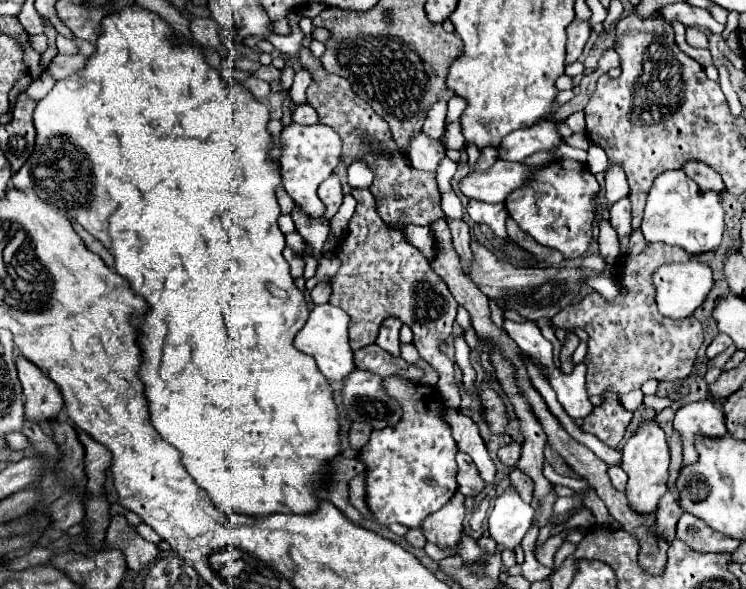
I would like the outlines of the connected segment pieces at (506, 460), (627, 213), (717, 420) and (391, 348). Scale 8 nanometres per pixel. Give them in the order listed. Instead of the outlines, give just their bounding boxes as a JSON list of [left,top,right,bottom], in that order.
[[497,442,521,468],[609,196,632,236],[673,400,727,466],[379,318,401,356]]

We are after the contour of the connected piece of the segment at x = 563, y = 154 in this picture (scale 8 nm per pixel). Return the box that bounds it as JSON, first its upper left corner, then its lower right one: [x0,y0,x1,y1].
[497,122,587,162]

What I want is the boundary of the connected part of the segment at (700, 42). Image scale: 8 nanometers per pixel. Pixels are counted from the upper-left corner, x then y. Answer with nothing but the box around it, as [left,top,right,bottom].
[685,27,708,48]

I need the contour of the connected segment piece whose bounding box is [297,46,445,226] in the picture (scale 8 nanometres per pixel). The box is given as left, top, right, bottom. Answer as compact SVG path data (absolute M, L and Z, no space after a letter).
M301 46L297 50L297 60L301 68L311 74L307 100L317 110L319 124L331 126L343 140L341 162L349 166L355 160L365 160L367 166L373 170L375 178L369 190L375 198L375 208L381 220L385 220L385 224L397 224L397 226L405 226L405 224L425 226L439 218L445 218L441 210L441 194L437 188L435 174L419 172L411 168L409 160L399 152L399 146L395 144L387 122L381 116L377 116L373 108L367 106L367 102L355 96L351 84L345 78L325 72L321 60L315 58L309 48Z

